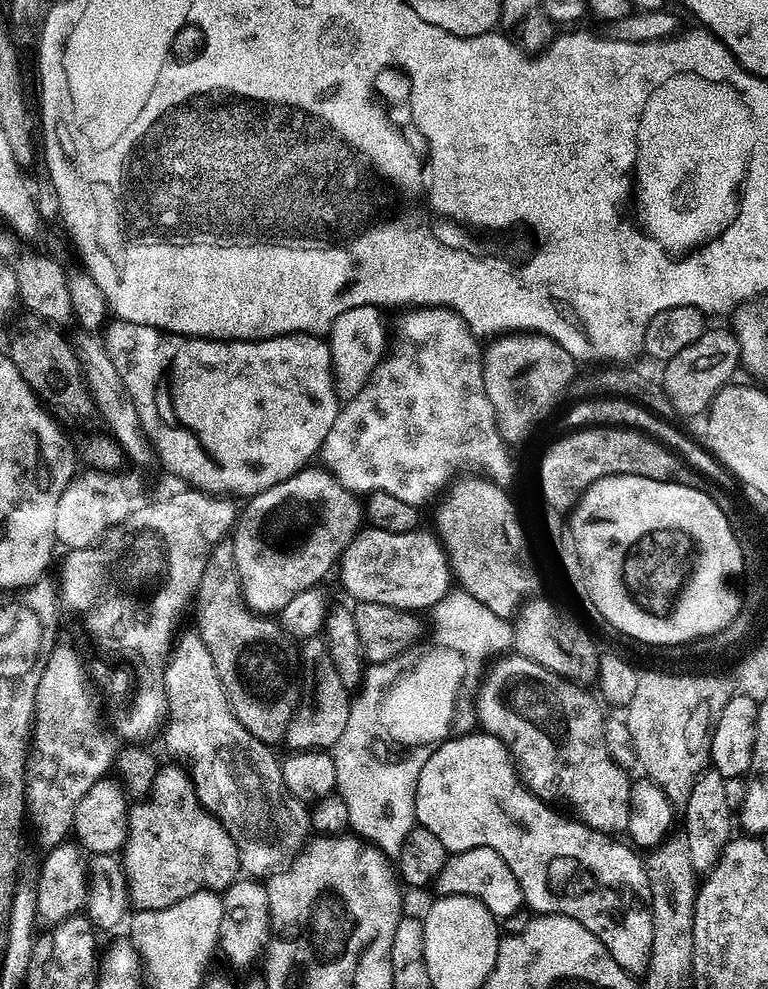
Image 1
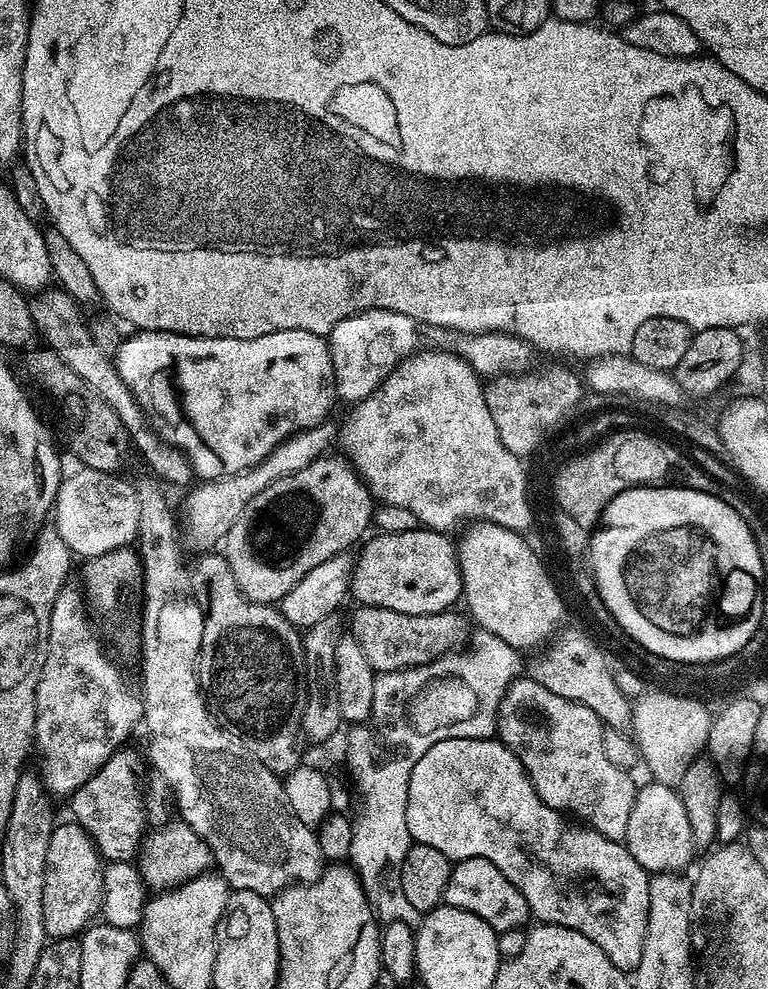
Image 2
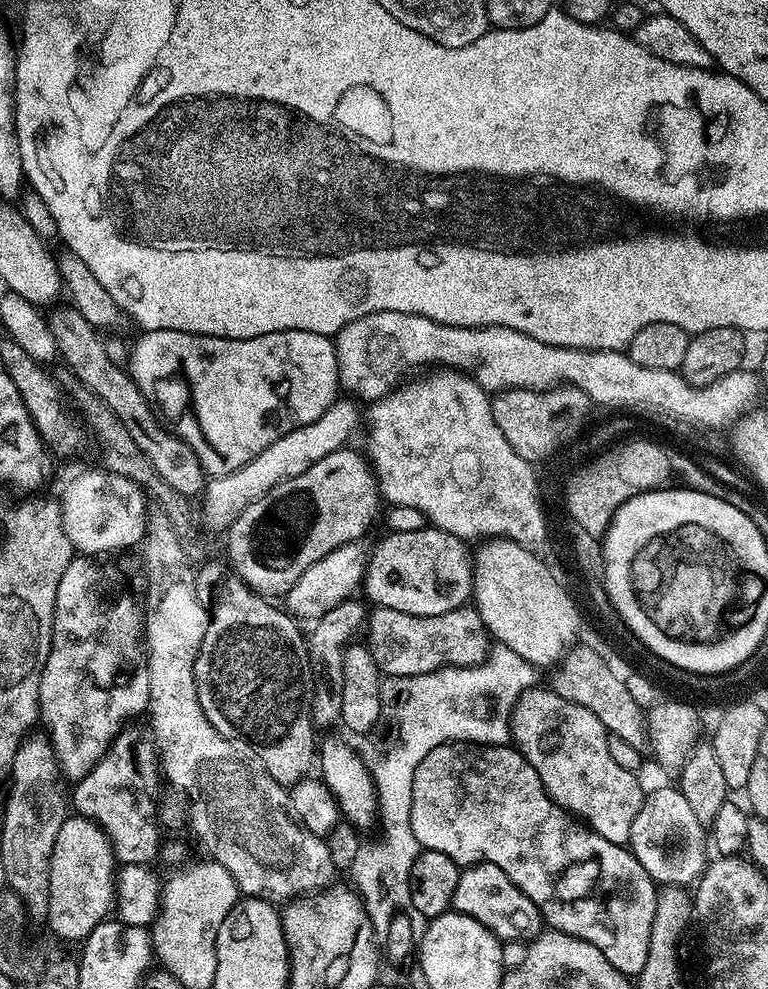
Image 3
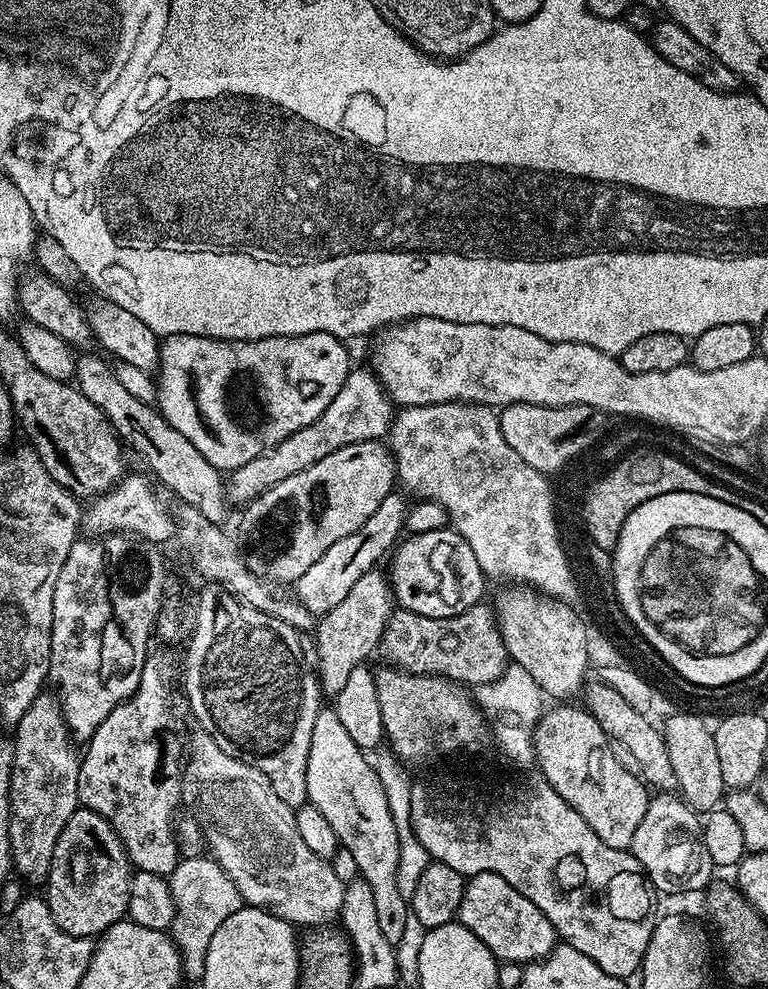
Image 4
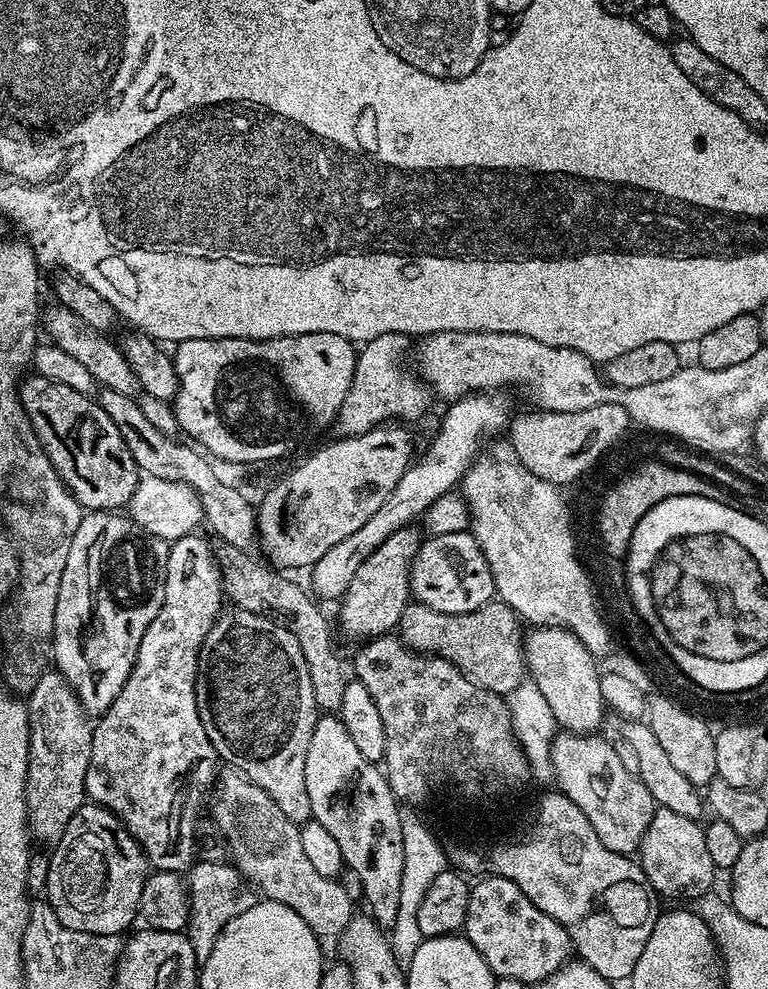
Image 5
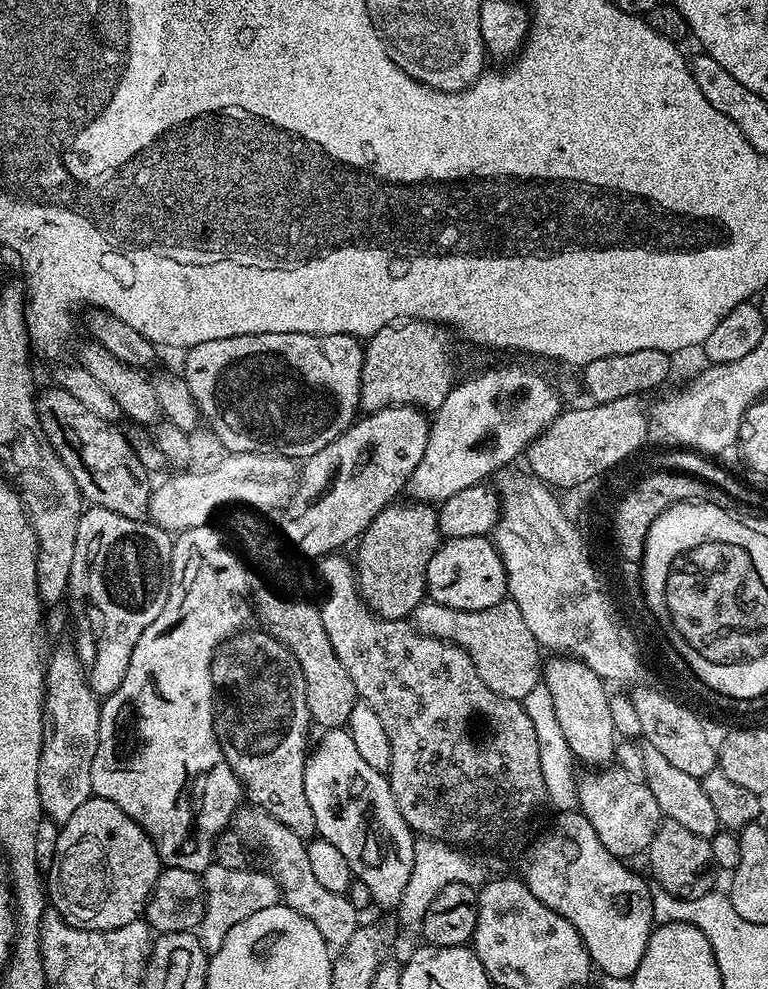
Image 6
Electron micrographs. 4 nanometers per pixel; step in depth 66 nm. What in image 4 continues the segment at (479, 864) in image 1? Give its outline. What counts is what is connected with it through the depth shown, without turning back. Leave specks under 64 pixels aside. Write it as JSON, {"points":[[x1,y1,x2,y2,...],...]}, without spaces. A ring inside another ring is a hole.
{"points":[[493,872,467,877,458,913,459,923,466,925,496,956,497,961,527,966,549,956,557,947,558,937,550,918,530,902,506,878]]}

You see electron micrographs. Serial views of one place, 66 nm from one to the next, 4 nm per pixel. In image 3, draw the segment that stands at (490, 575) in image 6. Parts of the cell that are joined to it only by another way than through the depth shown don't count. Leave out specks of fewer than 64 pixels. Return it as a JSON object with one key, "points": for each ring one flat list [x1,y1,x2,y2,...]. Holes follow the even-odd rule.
{"points":[[431,526,409,532,389,531,387,535,377,542,376,548,374,544,371,549,368,568,364,572,362,581,362,592,373,600,373,605,388,607,390,610,400,610,407,614,426,616,446,614,447,611,454,611,458,605,464,606,469,603,473,595,469,572,474,560,470,554,468,557,469,545,465,541,459,540,454,534,444,532,441,528],[444,564,457,572,456,601,452,601,452,572,444,568]]}

